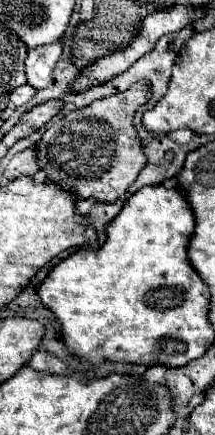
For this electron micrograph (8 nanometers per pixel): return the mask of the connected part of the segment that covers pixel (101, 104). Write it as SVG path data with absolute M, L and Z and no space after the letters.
M137 81L123 93L115 93L111 97L95 101L79 111L71 111L61 119L53 121L51 127L43 133L43 139L37 143L37 153L39 153L37 161L39 167L47 173L47 179L61 185L63 189L73 191L79 199L95 197L99 203L115 203L117 199L121 199L147 163L141 137L133 127L137 109L147 101L149 101L149 87L145 81Z

